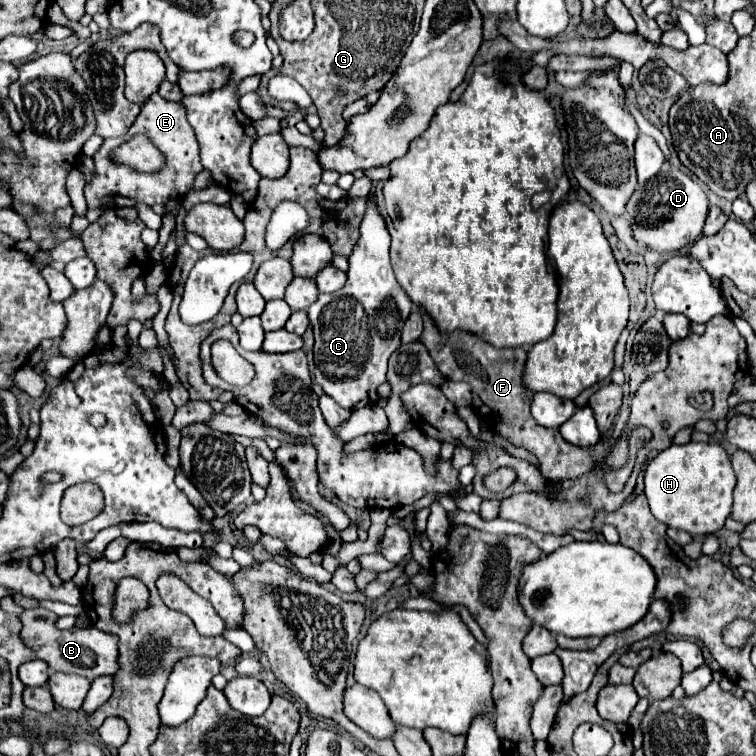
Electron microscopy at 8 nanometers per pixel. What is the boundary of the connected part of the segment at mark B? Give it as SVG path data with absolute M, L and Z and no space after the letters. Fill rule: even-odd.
M44 608L24 610L20 616L22 620L22 642L34 652L38 660L44 660L52 672L66 672L66 674L78 674L88 680L94 680L98 676L110 674L114 676L120 668L118 664L118 640L112 634L100 632L94 626L88 628L70 628L70 630L58 630L54 628L54 612L48 612Z

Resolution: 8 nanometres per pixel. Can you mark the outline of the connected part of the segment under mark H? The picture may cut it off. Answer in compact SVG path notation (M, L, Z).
M672 444L646 466L644 474L644 494L652 514L666 526L684 530L692 536L706 536L724 526L724 520L732 510L734 486L736 476L730 458L720 444Z

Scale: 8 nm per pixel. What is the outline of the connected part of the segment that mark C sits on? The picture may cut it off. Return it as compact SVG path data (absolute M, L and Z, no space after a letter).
M372 198L366 202L366 214L360 222L360 238L354 244L354 250L348 258L348 280L340 292L332 294L320 294L316 298L316 304L308 308L310 326L314 330L314 380L322 386L324 394L334 398L340 406L346 410L356 410L366 404L374 404L378 400L376 388L386 382L386 364L390 354L400 346L400 330L404 320L408 320L412 312L412 300L410 296L400 288L392 266L390 266L390 234L386 228L386 222L382 214L378 212L378 206Z

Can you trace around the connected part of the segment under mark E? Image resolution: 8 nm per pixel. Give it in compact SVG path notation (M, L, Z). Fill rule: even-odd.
M152 94L144 104L142 110L138 114L138 118L134 120L134 124L130 126L130 130L126 132L126 136L120 138L106 138L100 146L100 150L92 156L94 160L94 176L86 182L84 186L84 196L88 202L88 210L92 208L118 208L118 206L138 206L138 204L166 204L168 200L180 200L184 198L184 194L188 194L188 190L192 190L194 184L194 176L200 172L200 156L198 156L198 142L194 136L192 126L188 124L186 118L186 108L180 102L168 102L158 94ZM134 134L144 134L148 136L158 148L160 152L166 156L166 166L156 172L156 174L140 174L140 172L132 172L126 166L114 166L110 164L110 150L120 146L124 140L130 140Z

